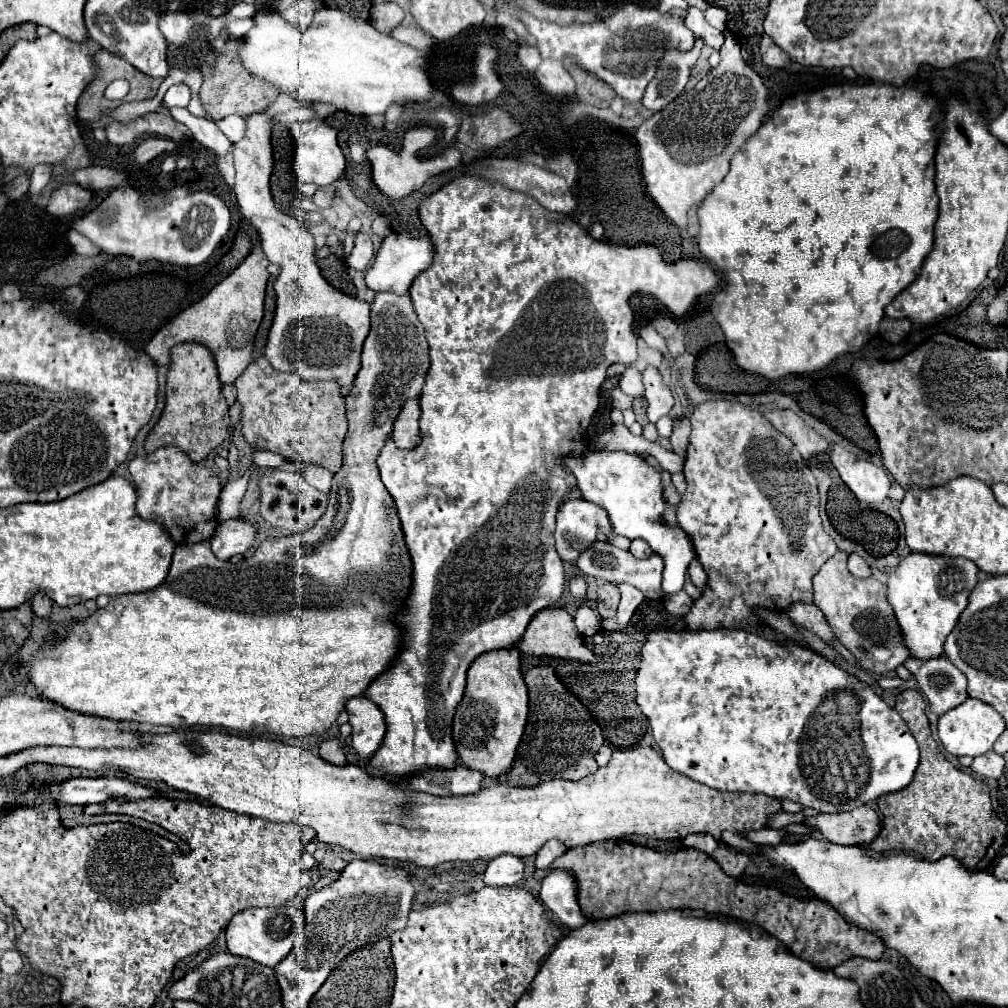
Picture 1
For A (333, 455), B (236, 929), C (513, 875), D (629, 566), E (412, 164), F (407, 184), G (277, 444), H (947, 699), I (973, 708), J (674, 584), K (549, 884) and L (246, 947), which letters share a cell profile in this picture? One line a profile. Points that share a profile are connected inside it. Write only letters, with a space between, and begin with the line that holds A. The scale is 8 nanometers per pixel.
A G
B L
C
D
E F
H
I
J
K

